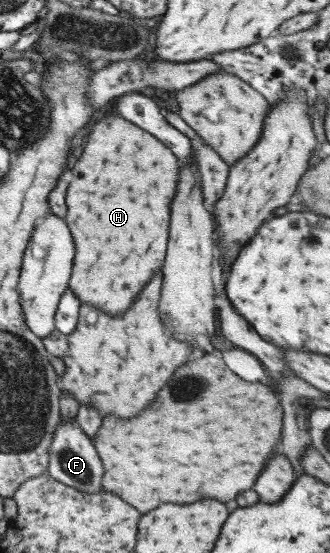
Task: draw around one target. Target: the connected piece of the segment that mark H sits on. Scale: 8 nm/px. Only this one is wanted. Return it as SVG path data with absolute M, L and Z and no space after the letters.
M121 115L107 116L95 123L88 143L81 148L75 166L69 170L71 184L67 188L69 208L65 222L77 246L73 262L75 268L68 288L79 296L81 302L93 304L111 316L123 314L149 282L151 274L163 266L169 234L169 206L179 180L177 162L179 160L171 154L171 149L161 144L156 136Z

